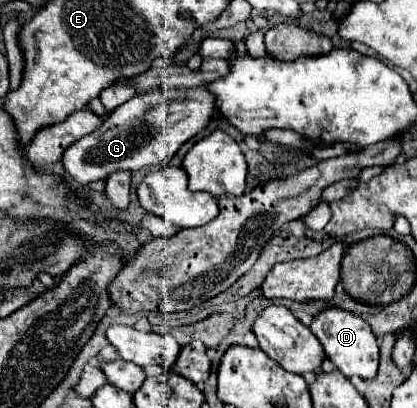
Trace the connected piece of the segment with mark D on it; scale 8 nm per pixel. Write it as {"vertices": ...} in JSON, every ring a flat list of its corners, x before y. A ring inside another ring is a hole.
{"vertices":[[328,307,312,319,310,331,322,343,322,347,326,351,326,357,346,377,358,375,362,379,370,379,370,377,376,375,376,371,378,371,378,341,372,333,370,325,362,317,358,317,358,315,354,315,346,309,340,309,340,307]]}

